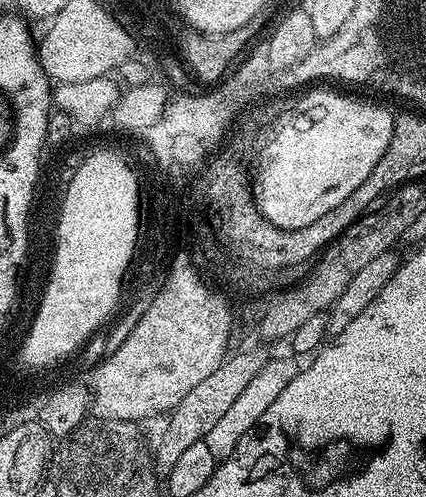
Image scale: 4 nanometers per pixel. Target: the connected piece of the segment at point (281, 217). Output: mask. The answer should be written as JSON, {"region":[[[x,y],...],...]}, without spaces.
{"region":[[[313,90],[310,94],[305,94],[301,98],[301,104],[296,107],[295,112],[290,113],[284,119],[283,125],[278,129],[277,139],[269,146],[268,153],[265,154],[263,161],[260,163],[259,172],[261,170],[261,187],[258,185],[255,190],[256,204],[261,210],[262,216],[266,218],[271,224],[275,224],[284,230],[294,230],[295,228],[307,228],[307,224],[311,224],[315,220],[319,220],[319,216],[327,216],[325,210],[336,208],[337,205],[342,204],[355,188],[367,176],[371,176],[371,170],[378,166],[381,162],[381,157],[387,151],[388,145],[392,140],[392,128],[394,122],[394,115],[388,109],[373,110],[373,106],[360,106],[357,102],[352,102],[349,99],[348,93],[341,92],[336,94],[333,90]]]}

